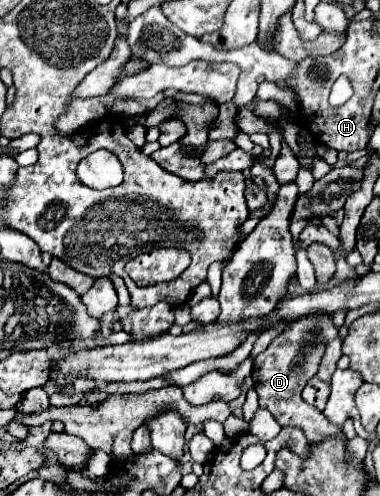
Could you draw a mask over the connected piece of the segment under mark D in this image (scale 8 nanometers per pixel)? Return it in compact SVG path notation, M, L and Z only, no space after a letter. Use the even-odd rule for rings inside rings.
M302 317L302 321L296 321L294 325L288 325L270 345L266 351L262 351L254 359L252 379L256 385L256 393L260 399L260 407L268 409L280 425L298 425L306 433L306 439L310 443L322 443L328 437L342 435L342 429L326 421L324 413L316 407L310 407L302 397L302 389L306 383L316 375L318 363L322 359L326 341L330 337L336 337L338 329L332 323L332 317ZM276 357L276 359L274 359Z

